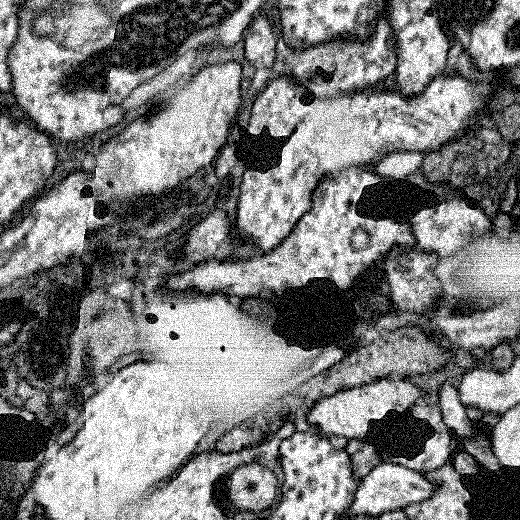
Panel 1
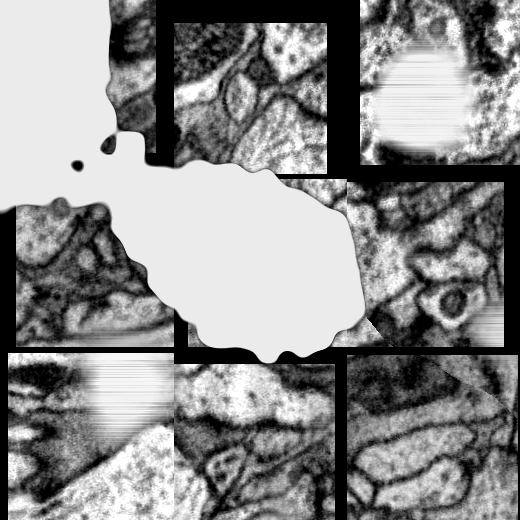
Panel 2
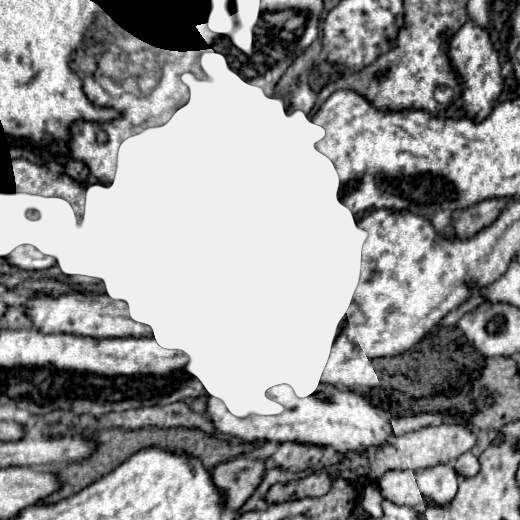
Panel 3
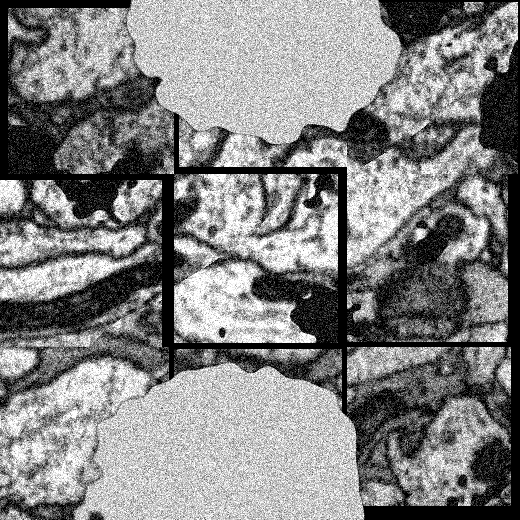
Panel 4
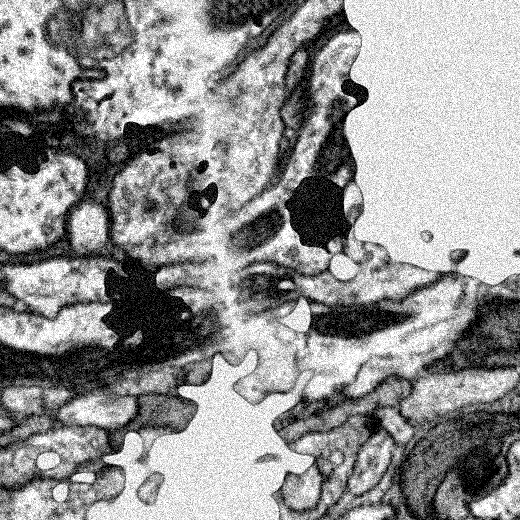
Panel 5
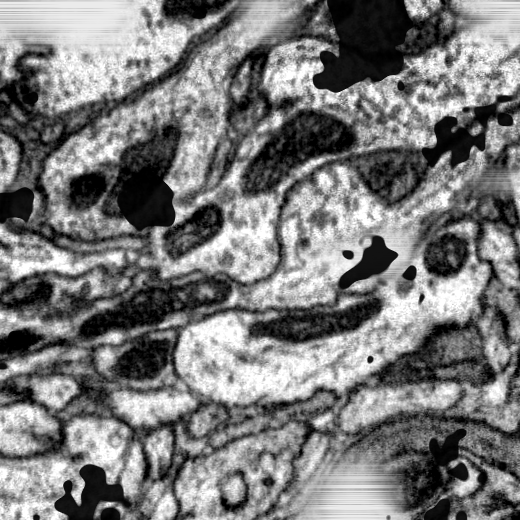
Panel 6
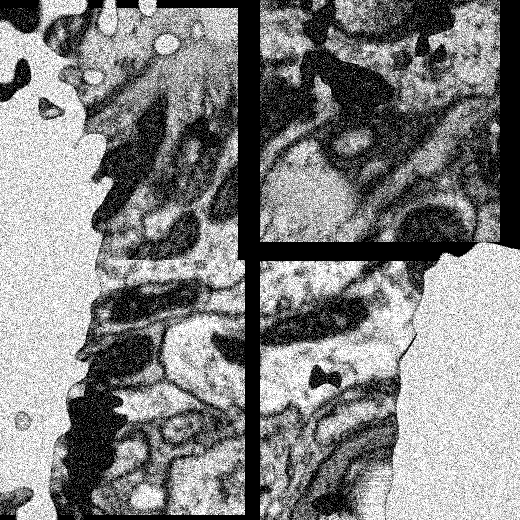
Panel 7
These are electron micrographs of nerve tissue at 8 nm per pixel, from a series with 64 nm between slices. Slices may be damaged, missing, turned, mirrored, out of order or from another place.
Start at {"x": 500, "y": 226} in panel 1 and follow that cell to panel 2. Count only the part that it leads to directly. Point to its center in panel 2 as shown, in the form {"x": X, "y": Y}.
{"x": 493, "y": 284}

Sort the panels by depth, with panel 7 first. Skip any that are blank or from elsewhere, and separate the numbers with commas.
7, 6, 5, 4, 3, 2, 1

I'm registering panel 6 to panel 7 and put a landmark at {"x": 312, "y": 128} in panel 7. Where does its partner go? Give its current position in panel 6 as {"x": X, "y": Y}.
{"x": 339, "y": 154}

